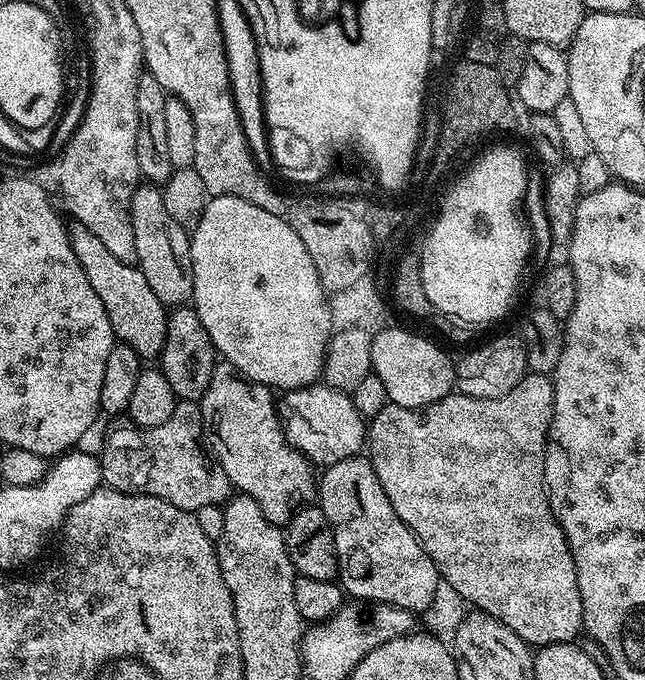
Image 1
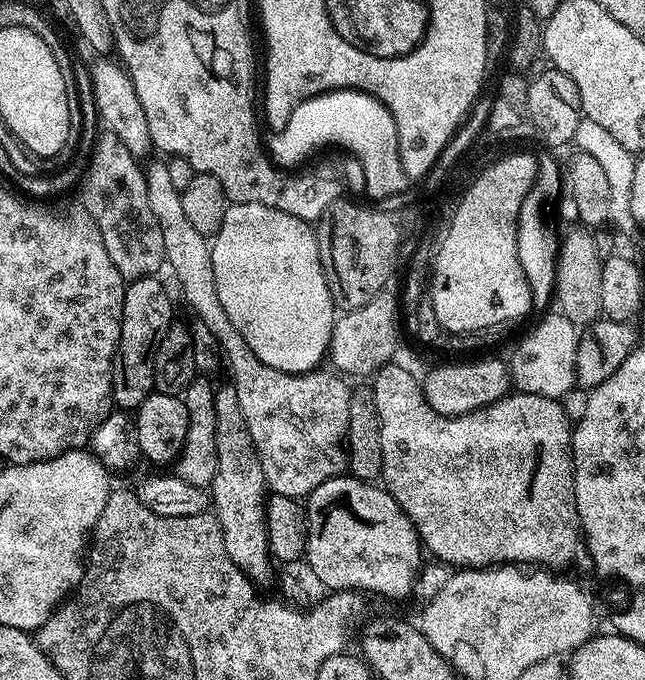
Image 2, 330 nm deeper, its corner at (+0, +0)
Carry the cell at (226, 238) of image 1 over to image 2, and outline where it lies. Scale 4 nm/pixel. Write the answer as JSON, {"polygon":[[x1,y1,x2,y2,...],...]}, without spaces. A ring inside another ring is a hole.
{"polygon":[[229,203,226,218,222,218,222,226,216,231,215,236,211,237,210,243,212,245,214,282,218,286,218,302,222,302,222,310,226,310,230,322,234,322,234,326,238,330,238,334,242,334,242,338,246,338,250,350,254,350,254,354,258,354,258,358,262,358,262,362,266,362,266,366,274,366,283,372,305,374,319,369,323,365,320,363,323,360,325,362,329,355,332,328,338,319,338,308,333,301,332,291,328,288,328,280,324,277,324,263,320,260,315,227,307,220,294,218,294,214,286,214,282,210,274,210,270,206]]}

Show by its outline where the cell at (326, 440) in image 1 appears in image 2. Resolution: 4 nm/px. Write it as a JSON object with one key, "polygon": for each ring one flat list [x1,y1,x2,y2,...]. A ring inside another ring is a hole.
{"polygon":[[149,159,143,165,146,178,146,198,150,201,150,211,154,218,158,218,158,226,162,230,162,246,167,267,172,267,176,280,180,283,180,290,184,294,189,306,196,311,195,317,216,335,216,342,222,351,230,382,234,390,238,390,238,402,242,405,242,415,246,418,246,426,250,426,250,438,254,438,254,446,258,458,262,462,262,474,265,485,277,496,290,496,293,498,306,498,322,482,341,475,346,468,346,437,348,434,348,419,350,418,350,398,352,388,347,384,347,379,339,375,324,372,325,370,313,370,305,374,295,372,283,372,274,366,266,366,254,350,238,334,234,322,222,310,222,302,218,302,218,286,214,282,214,266,212,265,212,245,209,237,198,234,194,226,187,220,186,213,182,210,182,198,180,191,174,186,170,178,168,160]]}

